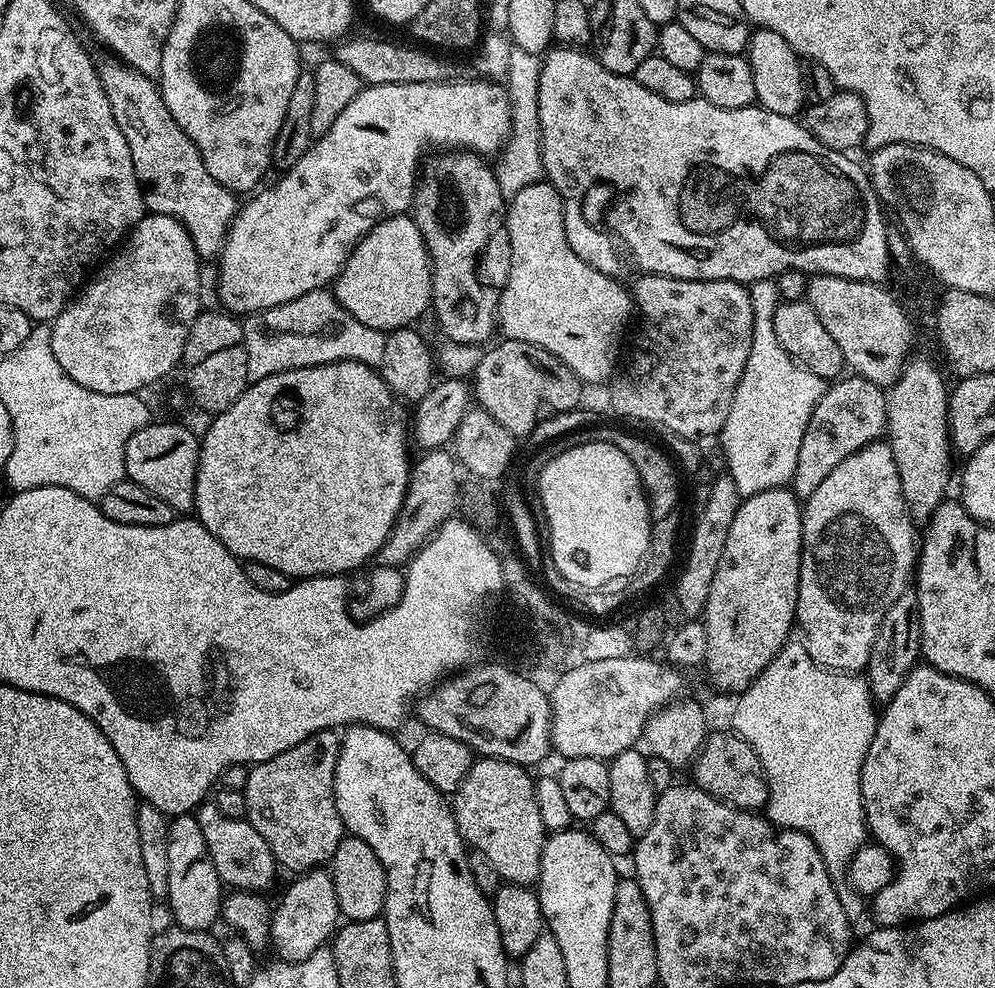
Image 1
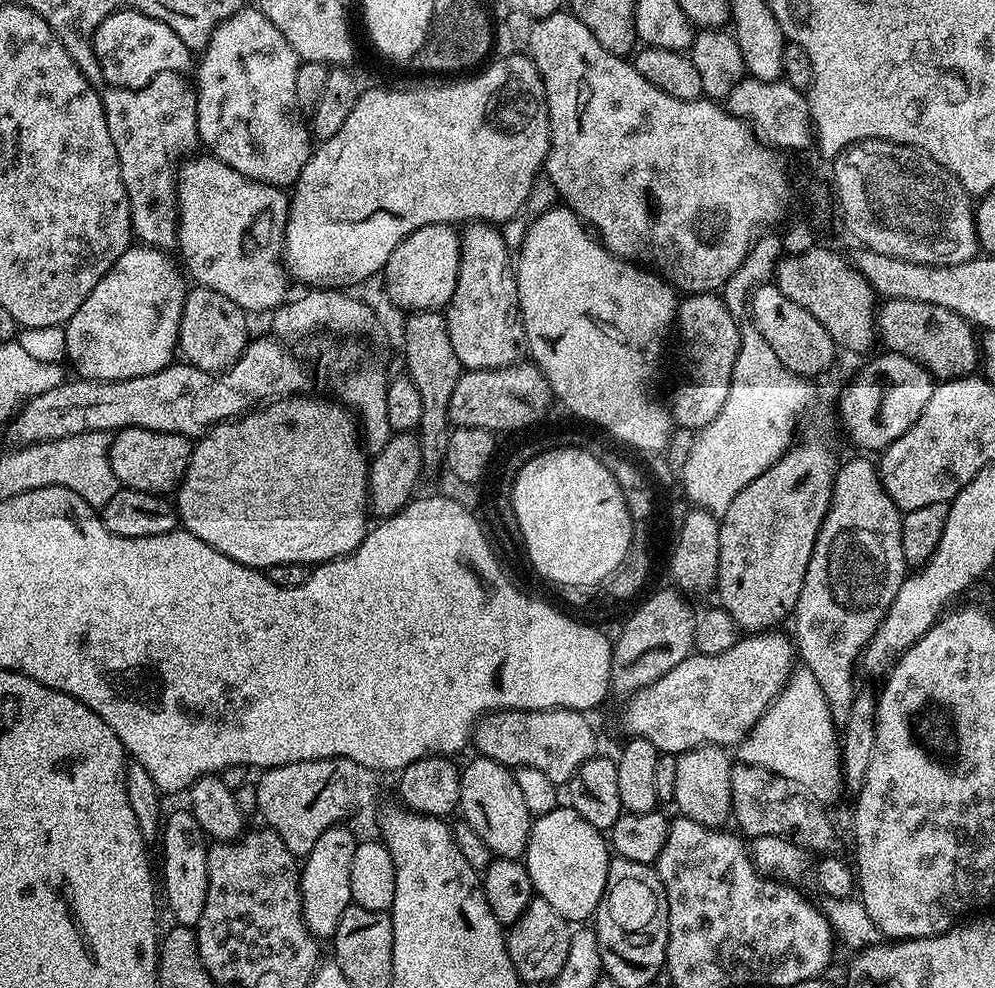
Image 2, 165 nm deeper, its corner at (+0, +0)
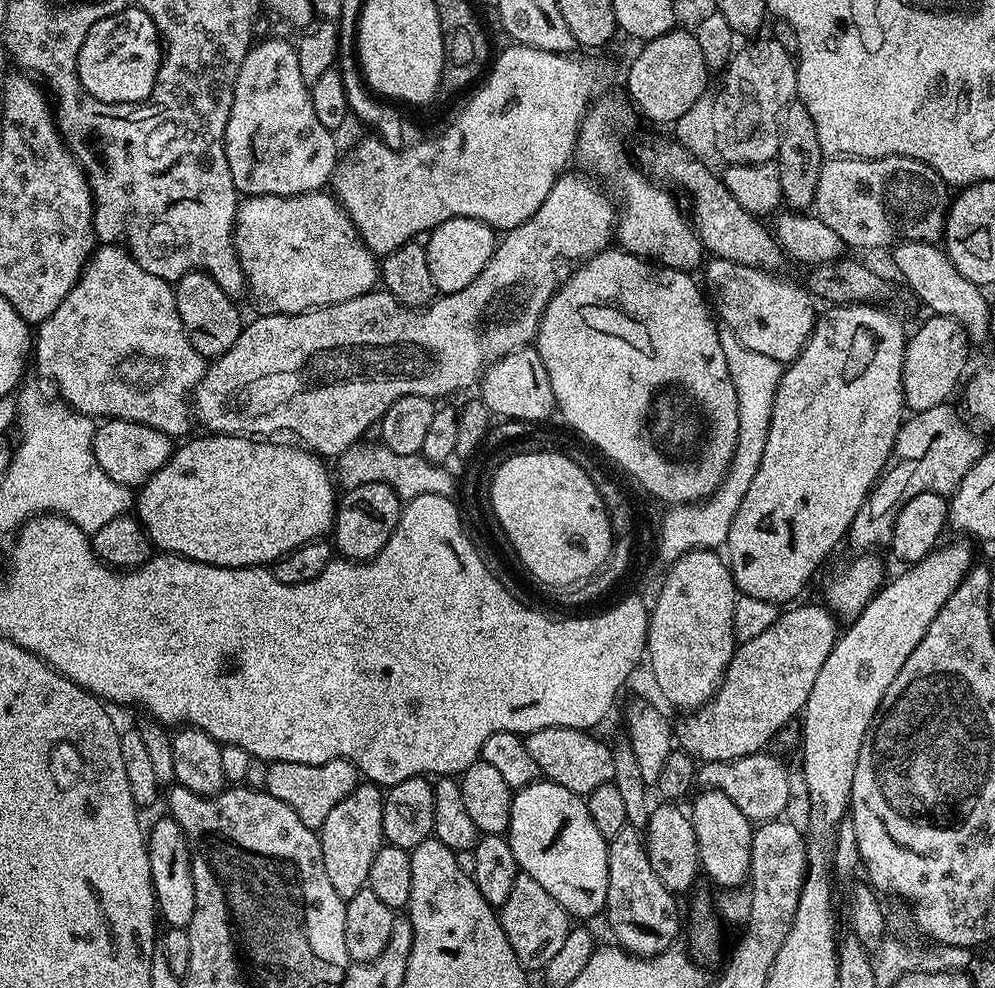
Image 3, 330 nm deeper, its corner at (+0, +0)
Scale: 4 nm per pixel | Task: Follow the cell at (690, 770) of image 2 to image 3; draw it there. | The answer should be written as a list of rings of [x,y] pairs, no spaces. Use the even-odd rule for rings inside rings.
[[[707,788],[695,793],[696,801],[690,807],[694,834],[698,838],[700,867],[720,890],[736,890],[749,879],[752,861],[752,834],[754,824],[738,810],[738,806],[719,788]]]

